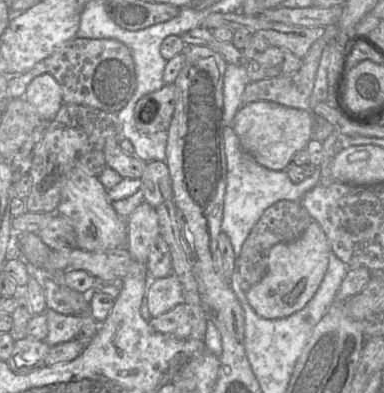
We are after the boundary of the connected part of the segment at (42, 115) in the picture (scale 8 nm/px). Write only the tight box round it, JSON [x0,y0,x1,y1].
[24,74,63,122]

